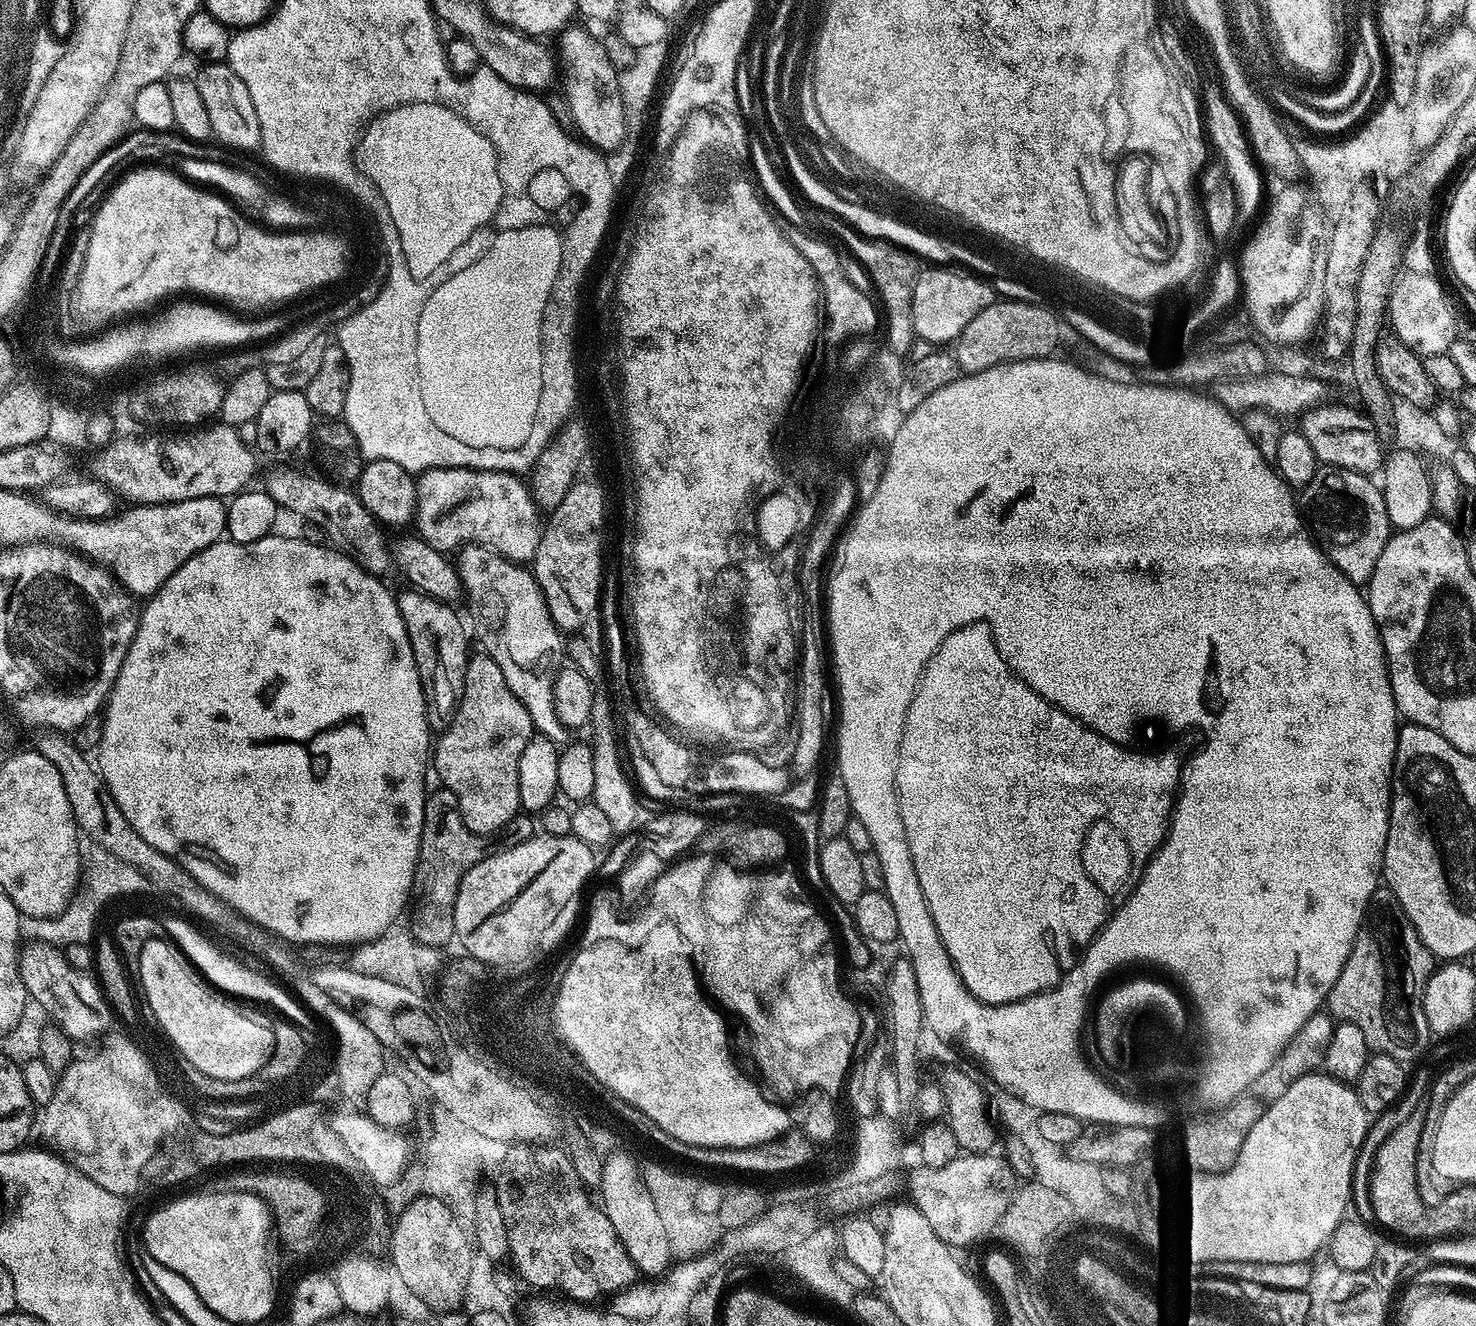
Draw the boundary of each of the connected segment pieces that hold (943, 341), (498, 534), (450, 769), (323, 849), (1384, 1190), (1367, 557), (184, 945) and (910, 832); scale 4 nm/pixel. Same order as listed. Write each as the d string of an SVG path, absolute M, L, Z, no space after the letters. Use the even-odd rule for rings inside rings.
M928 266L928 269L917 271L914 282L914 302L912 303L912 313L914 314L914 330L921 341L925 340L928 346L948 346L956 341L966 330L969 322L982 314L986 306L990 306L998 299L998 295L991 289L990 284L983 276L975 272L961 270L956 266Z
M431 468L416 480L416 519L419 539L445 554L455 553L465 545L491 548L513 562L528 562L538 550L542 533L541 509L532 489L519 475L510 472L485 472L482 468Z
M487 654L473 655L469 659L466 666L466 678L464 679L464 689L462 690L462 698L460 704L456 708L456 717L454 722L450 722L450 726L445 732L439 733L437 742L434 744L434 772L440 775L439 783L443 787L449 788L454 794L454 798L458 798L458 810L462 814L462 822L466 822L466 830L470 830L474 834L485 838L495 837L499 832L507 826L515 816L521 815L520 795L518 794L518 761L522 759L522 750L526 750L526 742L530 742L530 738L534 735L534 729L530 722L530 714L526 714L526 706L522 706L522 702L518 702L518 698L514 698L514 694L510 690L510 686L506 686L506 678L502 678L502 670L498 666L498 662L494 662L491 656Z
M269 534L262 537L258 542L249 544L235 544L232 540L221 538L216 544L210 545L206 550L194 554L161 586L153 596L147 597L148 604L139 613L136 622L136 633L130 642L130 650L126 650L126 658L122 662L122 670L118 670L118 678L112 683L112 691L109 692L106 707L103 709L104 733L100 736L100 760L98 759L98 771L104 780L105 786L110 790L114 802L118 802L118 810L126 814L126 822L138 830L151 848L166 854L171 860L178 860L182 867L190 865L188 873L206 890L217 893L221 901L228 900L228 904L236 912L242 912L244 920L253 922L257 926L264 927L274 935L280 935L295 946L309 946L318 944L330 946L330 944L350 944L357 946L365 941L373 940L381 935L387 928L394 924L396 915L405 911L410 900L412 879L418 862L418 850L422 838L422 826L424 825L424 802L426 799L426 787L424 783L430 776L430 729L426 718L426 705L424 705L424 691L420 685L418 666L414 662L414 654L410 646L410 638L406 634L406 626L402 622L402 614L396 605L394 592L384 585L385 581L379 576L371 576L360 564L357 564L351 556L341 552L332 546L324 544L311 544L295 536L276 536Z
M1423 1107L1414 1110L1394 1134L1386 1138L1375 1160L1371 1161L1372 1168L1372 1212L1376 1215L1375 1223L1386 1230L1396 1226L1406 1226L1408 1220L1415 1220L1419 1205L1423 1199L1419 1196L1419 1184L1416 1181L1416 1163L1419 1158L1419 1144L1426 1127L1426 1112Z
M1324 466L1316 471L1312 481L1298 492L1300 515L1312 539L1328 555L1330 563L1338 570L1342 570L1342 574L1346 574L1346 578L1350 578L1350 582L1358 586L1367 585L1368 579L1374 574L1374 566L1378 566L1378 558L1386 546L1388 537L1394 531L1386 514L1386 502L1381 485L1377 481L1375 484L1374 481L1375 479L1354 470Z
M190 920L181 923L170 922L171 933L168 938L182 949L188 960L217 991L235 999L244 998L260 1004L268 1004L280 1011L278 1013L290 1022L300 1022L298 1020L304 1020L310 1016L309 1011L294 996L292 998L288 994L290 992L281 983L276 984L260 971L240 962L214 944L194 926Z
M985 620L967 624L950 633L924 668L904 723L896 793L902 826L906 826L906 838L910 842L910 854L918 874L918 886L922 886L922 894L926 894L930 918L934 918L934 926L942 938L942 946L946 946L951 967L955 968L970 994L977 996L983 1004L1012 1004L1015 1000L1025 1000L1027 996L1056 987L1056 964L1052 964L1052 952L1048 952L1048 939L1044 936L1044 924L1052 920L1056 900L1064 900L1064 896L1096 896L1096 900L1100 900L1100 892L1096 892L1096 888L1084 880L1084 872L1080 872L1080 856L1076 856L1076 848L1080 848L1080 832L1084 832L1088 816L1108 812L1108 808L1116 808L1116 812L1120 812L1128 796L1156 796L1156 804L1164 804L1164 800L1168 800L1168 792L1177 795L1182 760L1172 752L1135 752L1134 749L1107 740L1102 734L1087 728L1081 720L1076 720L1039 696L1000 657L996 640L992 637L992 628Z

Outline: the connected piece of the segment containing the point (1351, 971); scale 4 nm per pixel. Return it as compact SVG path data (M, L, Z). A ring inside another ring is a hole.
M1377 886L1354 938L1354 946L1346 958L1346 966L1342 966L1342 974L1338 974L1338 982L1334 982L1330 990L1326 1001L1327 1011L1337 1021L1358 1026L1373 1053L1401 1062L1416 1060L1427 1050L1430 1041L1424 1013L1424 987L1433 971L1432 951L1424 945L1422 938L1418 938L1418 930L1414 930L1410 918L1406 918L1398 898L1394 898L1386 886Z

